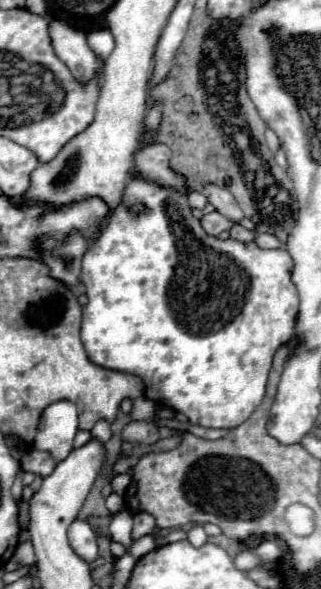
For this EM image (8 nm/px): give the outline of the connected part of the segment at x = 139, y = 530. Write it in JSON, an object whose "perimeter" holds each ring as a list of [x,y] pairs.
{"perimeter":[[[139,511],[133,515],[133,537],[143,537],[143,535],[149,535],[153,533],[155,529],[155,517],[145,513],[145,511]]]}

